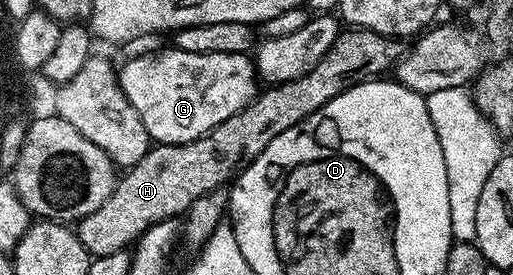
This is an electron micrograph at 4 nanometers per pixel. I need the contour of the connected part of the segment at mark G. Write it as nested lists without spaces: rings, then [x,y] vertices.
[[[167,48],[155,54],[138,54],[118,70],[118,83],[144,120],[148,136],[158,144],[184,144],[207,134],[216,124],[240,112],[260,93],[253,61],[244,54],[184,52]]]

